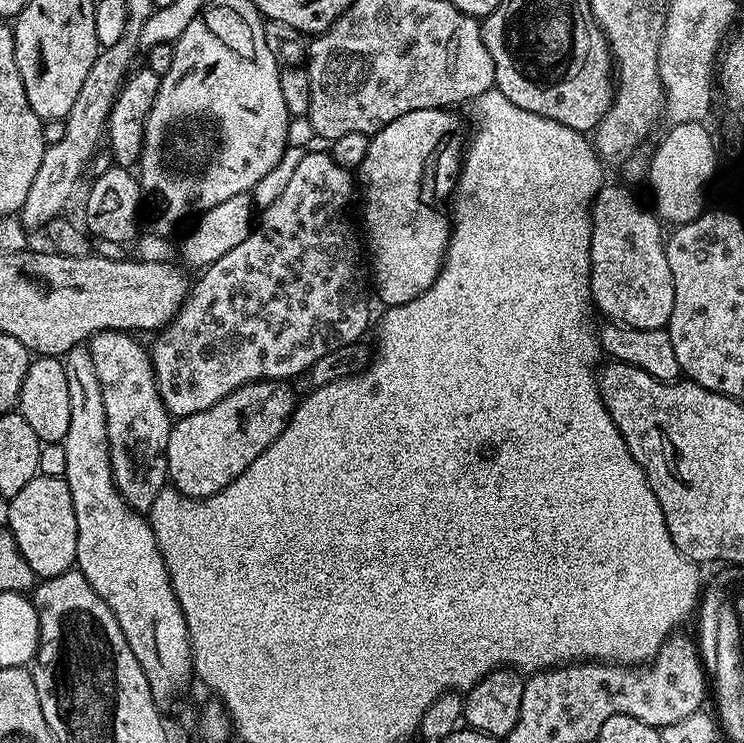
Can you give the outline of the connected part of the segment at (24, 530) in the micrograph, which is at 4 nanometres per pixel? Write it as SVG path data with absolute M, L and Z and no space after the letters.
M37 474L18 494L8 501L7 531L12 533L22 558L38 578L57 576L69 571L76 563L78 550L78 522L74 518L74 498L63 476Z

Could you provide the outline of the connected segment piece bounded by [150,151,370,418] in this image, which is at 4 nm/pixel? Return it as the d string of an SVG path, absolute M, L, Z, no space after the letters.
M327 151L306 153L293 166L292 173L289 174L288 181L284 184L284 189L269 202L268 209L261 216L259 213L258 223L248 233L246 242L234 246L230 254L222 254L218 262L214 262L197 275L200 277L191 285L188 297L178 310L178 314L165 328L159 329L155 337L157 340L150 344L158 394L169 416L179 418L198 414L202 410L210 410L214 402L222 402L222 398L226 398L228 394L234 394L234 390L259 380L288 382L291 381L291 376L300 378L308 368L314 365L314 362L318 361L318 358L325 357L330 351L338 350L339 347L350 346L351 343L359 341L364 336L362 334L368 328L370 276L366 271L366 248L362 243L357 221L356 224L352 221L352 192L354 196L354 176L349 169L338 166L338 162L334 162L334 158Z

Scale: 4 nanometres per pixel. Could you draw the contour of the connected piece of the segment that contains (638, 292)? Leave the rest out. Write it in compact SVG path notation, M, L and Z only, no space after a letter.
M601 185L592 208L591 282L593 305L609 321L636 329L658 329L667 325L674 306L674 284L666 261L661 221L638 206L622 186Z

